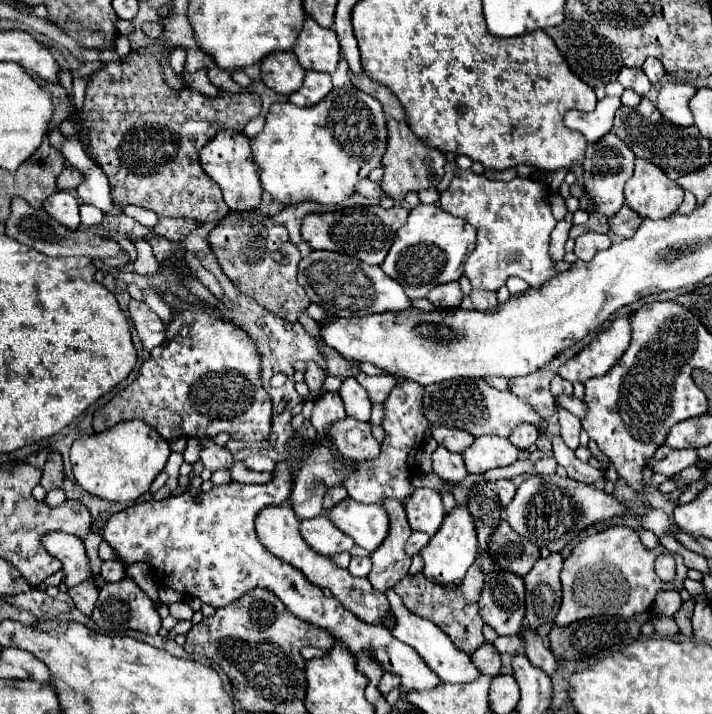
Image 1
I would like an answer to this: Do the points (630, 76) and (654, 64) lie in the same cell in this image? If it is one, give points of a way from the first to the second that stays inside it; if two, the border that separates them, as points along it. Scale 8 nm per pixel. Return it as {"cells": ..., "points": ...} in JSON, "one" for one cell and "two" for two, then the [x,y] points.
{"cells":"two","points":[[642,68],[644,70],[644,73],[646,73],[646,75],[648,76],[648,79],[650,79],[650,81],[653,83],[654,87]]}

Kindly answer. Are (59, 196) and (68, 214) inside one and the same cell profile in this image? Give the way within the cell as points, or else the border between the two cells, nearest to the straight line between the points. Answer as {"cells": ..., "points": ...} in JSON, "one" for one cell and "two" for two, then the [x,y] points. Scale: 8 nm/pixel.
{"cells":"one","points":[[63,217]]}

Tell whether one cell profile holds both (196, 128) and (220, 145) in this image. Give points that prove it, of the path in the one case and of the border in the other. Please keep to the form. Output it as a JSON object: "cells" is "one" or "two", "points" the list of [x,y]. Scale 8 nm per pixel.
{"cells":"two","points":[[224,200],[220,186],[211,177],[206,175],[206,172],[200,165],[200,151],[222,129],[242,132]]}

